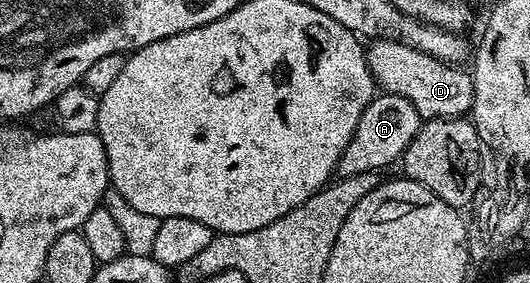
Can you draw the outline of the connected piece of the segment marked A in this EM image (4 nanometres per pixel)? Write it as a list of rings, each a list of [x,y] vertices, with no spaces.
[[[386,93],[376,94],[371,104],[361,113],[355,135],[341,153],[337,166],[338,174],[346,177],[366,171],[382,172],[382,167],[389,166],[394,159],[395,162],[402,160],[420,126],[421,117],[408,99]]]

